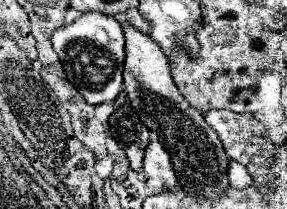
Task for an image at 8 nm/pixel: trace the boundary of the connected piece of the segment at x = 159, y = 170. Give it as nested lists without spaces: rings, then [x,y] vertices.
[[[152,141],[146,147],[144,155],[144,171],[150,173],[152,177],[160,177],[164,181],[164,189],[172,191],[178,185],[178,177],[172,169],[170,155],[164,151],[164,147],[158,141]]]

